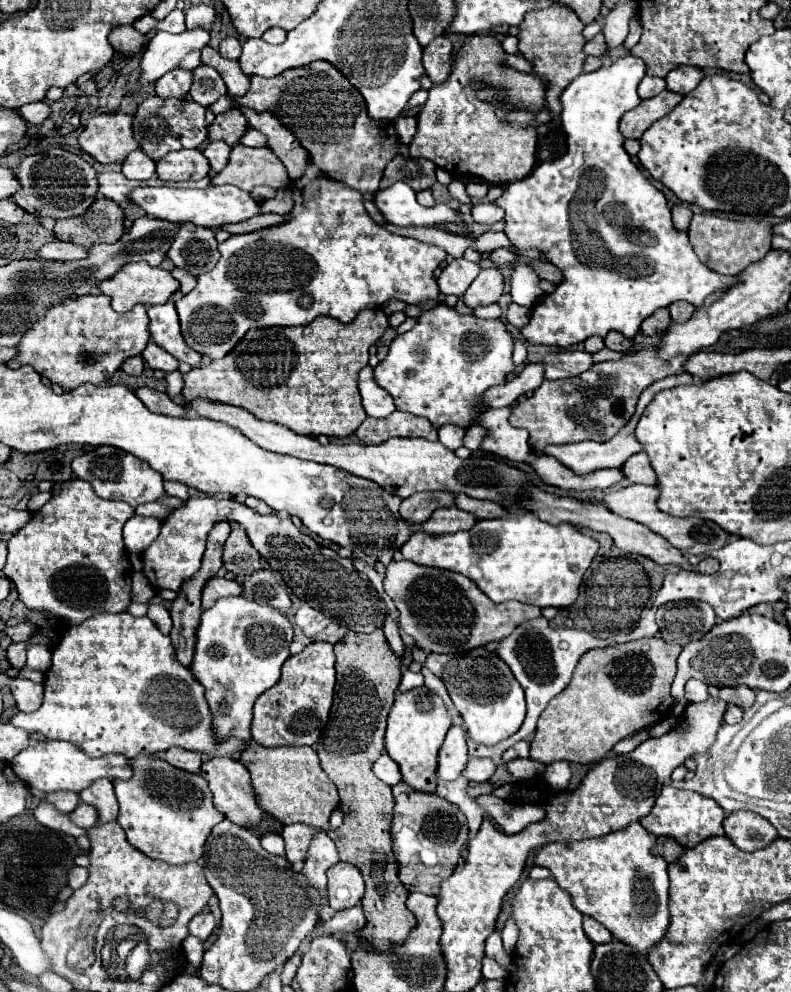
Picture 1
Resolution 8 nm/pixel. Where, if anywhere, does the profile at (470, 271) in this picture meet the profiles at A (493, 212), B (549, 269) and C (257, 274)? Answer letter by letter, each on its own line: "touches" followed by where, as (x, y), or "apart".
A: apart
B: apart
C: touches (438, 286)

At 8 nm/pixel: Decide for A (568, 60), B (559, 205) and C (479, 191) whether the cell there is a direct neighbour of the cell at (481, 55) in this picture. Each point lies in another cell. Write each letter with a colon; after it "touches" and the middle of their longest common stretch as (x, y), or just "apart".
A: touches (546, 87)
B: touches (521, 178)
C: touches (478, 179)

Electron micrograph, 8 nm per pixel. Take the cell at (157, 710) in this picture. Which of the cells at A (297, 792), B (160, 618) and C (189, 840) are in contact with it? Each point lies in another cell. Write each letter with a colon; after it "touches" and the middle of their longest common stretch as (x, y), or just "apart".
A: touches (243, 750)
B: touches (156, 625)
C: touches (143, 755)

